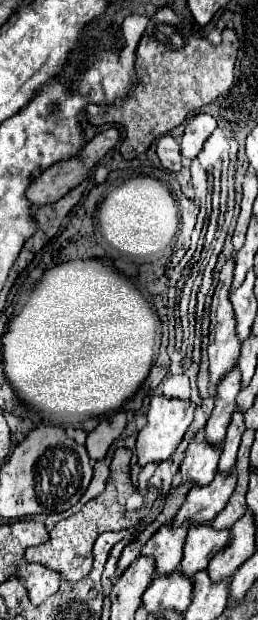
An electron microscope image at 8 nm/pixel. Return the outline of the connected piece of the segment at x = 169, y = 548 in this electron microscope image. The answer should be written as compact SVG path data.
M186 523L178 529L166 525L158 529L158 533L142 547L142 555L150 555L156 563L156 577L172 575L174 569L180 567L186 533L188 533Z

